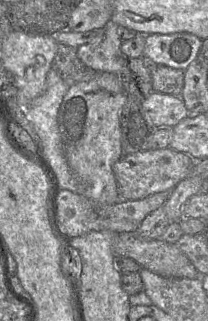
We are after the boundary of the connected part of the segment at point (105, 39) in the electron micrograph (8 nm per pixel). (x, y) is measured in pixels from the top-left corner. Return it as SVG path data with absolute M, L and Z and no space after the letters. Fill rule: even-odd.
M114 22L102 28L101 36L77 48L77 56L96 72L118 74L125 66L126 57L121 51L120 26Z

